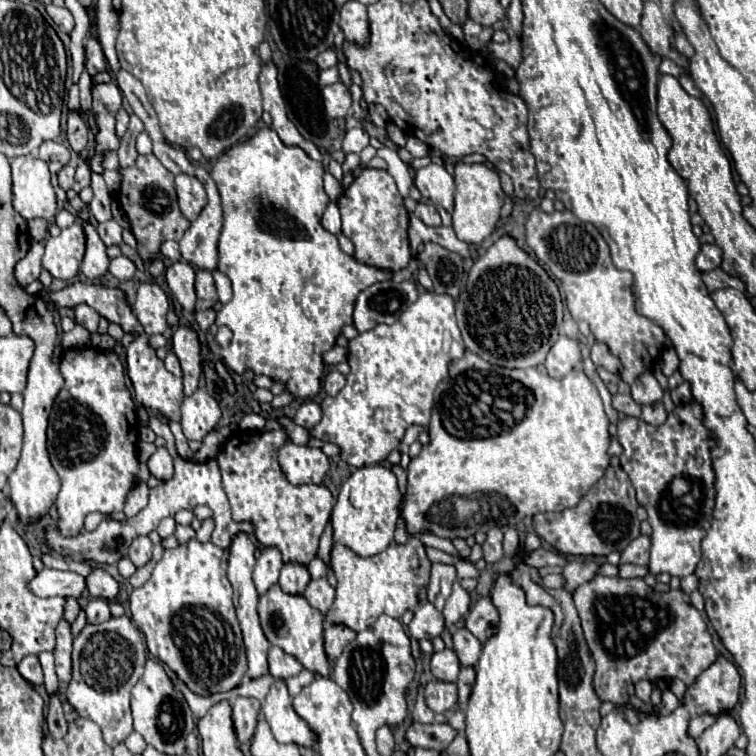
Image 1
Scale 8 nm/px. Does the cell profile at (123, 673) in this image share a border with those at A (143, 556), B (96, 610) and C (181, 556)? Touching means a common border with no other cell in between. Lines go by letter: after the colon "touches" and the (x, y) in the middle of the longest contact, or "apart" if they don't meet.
A: apart
B: touches (99, 623)
C: touches (139, 631)

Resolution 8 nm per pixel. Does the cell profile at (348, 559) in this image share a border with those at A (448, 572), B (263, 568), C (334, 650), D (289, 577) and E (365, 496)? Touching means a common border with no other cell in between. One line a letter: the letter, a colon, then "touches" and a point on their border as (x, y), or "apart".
A: touches (430, 574)
B: apart
C: touches (343, 624)
D: apart
E: touches (362, 555)

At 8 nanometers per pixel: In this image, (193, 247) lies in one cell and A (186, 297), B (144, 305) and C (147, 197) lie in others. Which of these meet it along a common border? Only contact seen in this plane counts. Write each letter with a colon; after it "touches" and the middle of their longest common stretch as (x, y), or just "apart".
A: touches (189, 263)
B: apart
C: touches (185, 231)

